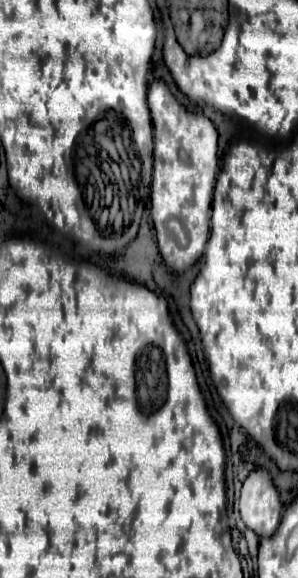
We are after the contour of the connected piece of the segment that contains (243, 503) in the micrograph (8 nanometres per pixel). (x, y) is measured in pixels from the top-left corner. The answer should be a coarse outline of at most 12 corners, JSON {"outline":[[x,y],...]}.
{"outline":[[268,469],[240,491],[240,517],[258,537],[274,535],[282,513]]}

